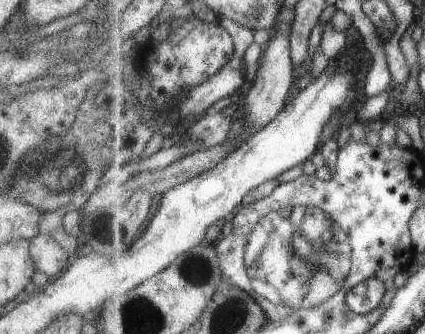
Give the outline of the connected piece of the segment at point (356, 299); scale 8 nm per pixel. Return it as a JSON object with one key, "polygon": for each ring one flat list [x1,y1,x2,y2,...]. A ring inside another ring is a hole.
{"polygon":[[368,278,364,282,359,282,348,292,348,306,356,314,366,314,380,306,386,291,387,288,384,280]]}

